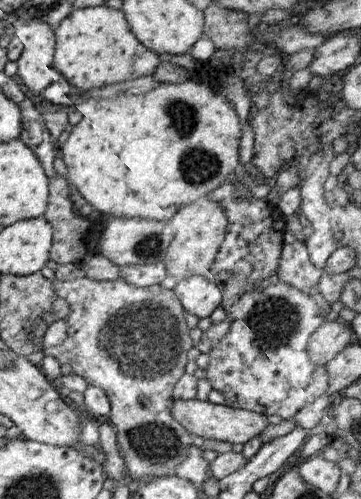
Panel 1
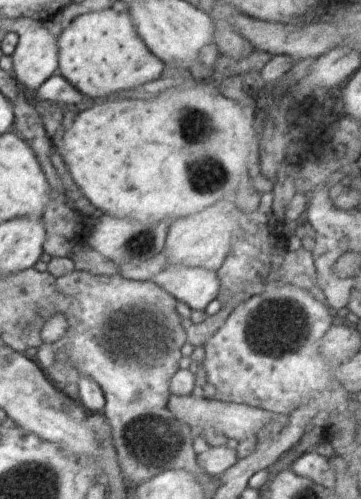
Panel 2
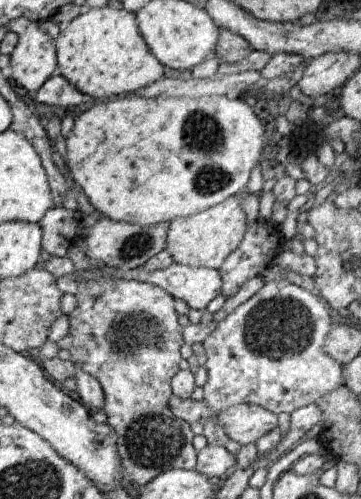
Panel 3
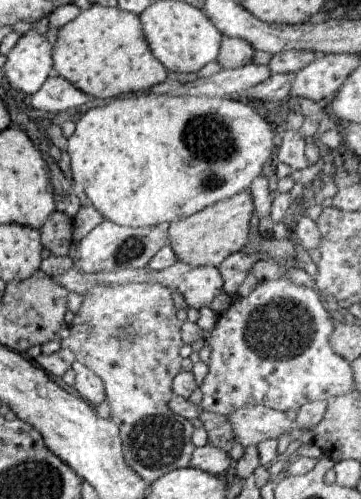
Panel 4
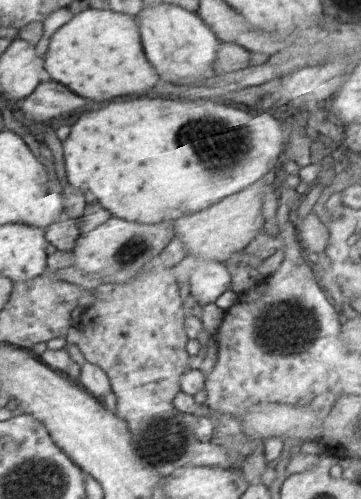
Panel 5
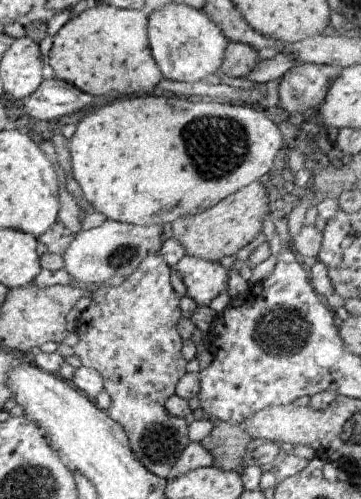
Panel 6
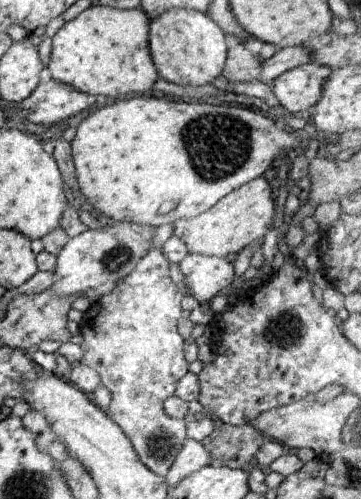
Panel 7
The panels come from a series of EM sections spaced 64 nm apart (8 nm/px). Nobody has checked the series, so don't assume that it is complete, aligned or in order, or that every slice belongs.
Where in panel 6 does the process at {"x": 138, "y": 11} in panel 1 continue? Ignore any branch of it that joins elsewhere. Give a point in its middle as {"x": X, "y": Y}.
{"x": 188, "y": 46}

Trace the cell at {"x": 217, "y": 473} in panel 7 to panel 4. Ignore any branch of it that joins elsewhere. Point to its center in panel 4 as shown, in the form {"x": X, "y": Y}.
{"x": 183, "y": 494}

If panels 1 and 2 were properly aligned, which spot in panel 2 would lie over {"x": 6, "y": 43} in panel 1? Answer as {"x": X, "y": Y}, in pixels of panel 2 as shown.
{"x": 1, "y": 38}

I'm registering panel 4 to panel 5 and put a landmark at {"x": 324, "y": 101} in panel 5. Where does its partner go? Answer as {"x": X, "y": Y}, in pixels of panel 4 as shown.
{"x": 318, "y": 104}

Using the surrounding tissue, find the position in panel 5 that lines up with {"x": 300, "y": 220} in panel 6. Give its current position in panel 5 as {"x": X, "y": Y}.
{"x": 306, "y": 217}

